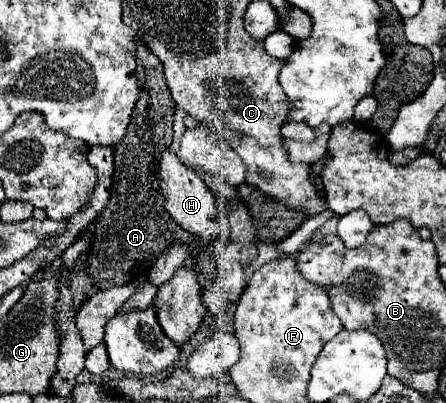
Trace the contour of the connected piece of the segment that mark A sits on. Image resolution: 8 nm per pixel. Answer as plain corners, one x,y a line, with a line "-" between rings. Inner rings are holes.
138,44
136,48
136,78
140,94
126,136
120,140
120,146
116,146
114,152
112,198
100,214
100,222
96,224
90,254
90,274
96,276
96,282
102,290
120,286
130,278
148,272
152,262
156,262
156,258
160,258
160,254
174,242
194,242
192,232
178,226
164,208
158,166
160,154
172,142
172,120
176,104
172,102
170,90
166,86
162,62
144,44

